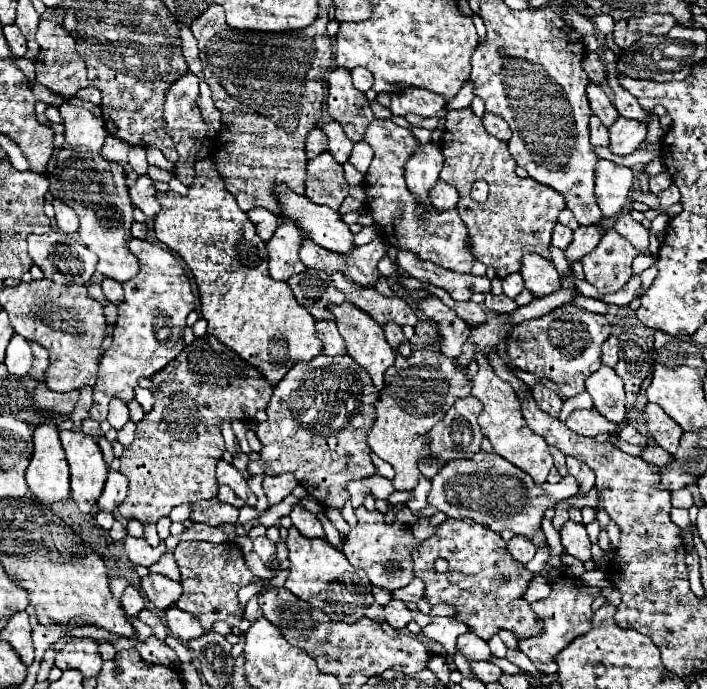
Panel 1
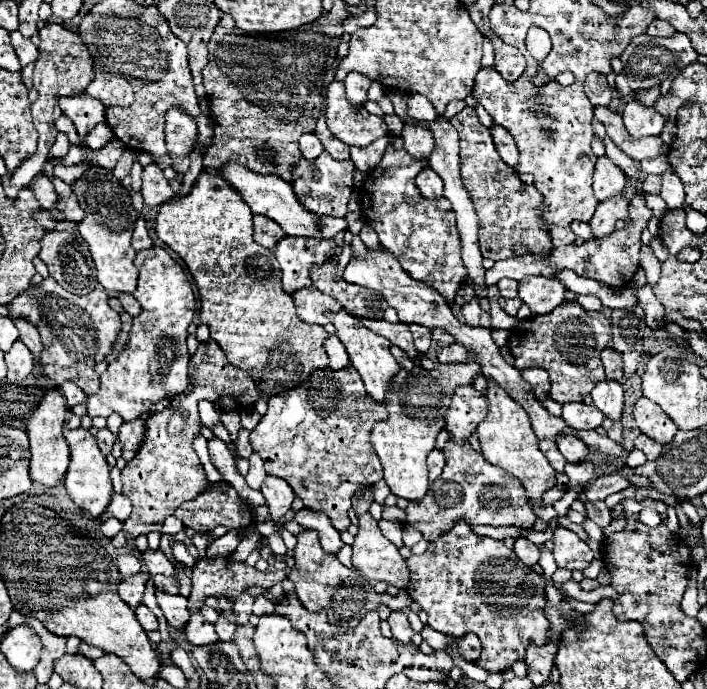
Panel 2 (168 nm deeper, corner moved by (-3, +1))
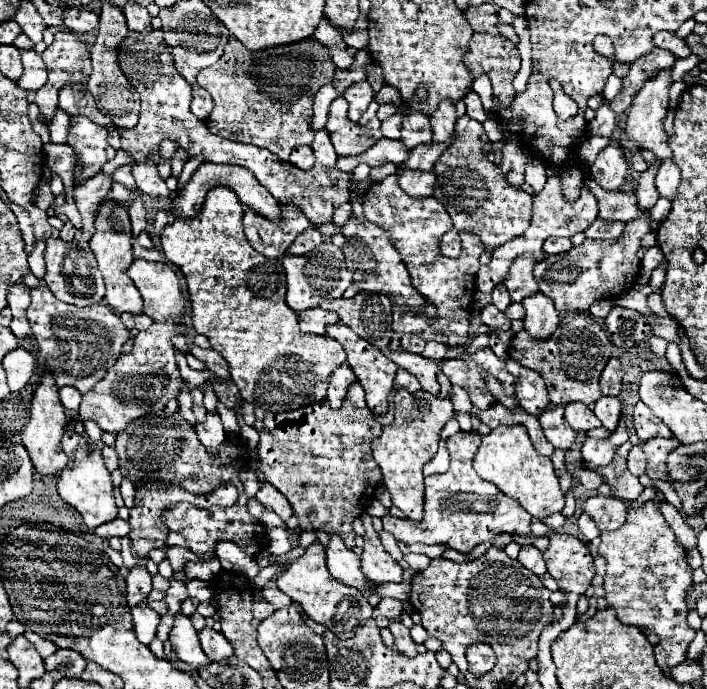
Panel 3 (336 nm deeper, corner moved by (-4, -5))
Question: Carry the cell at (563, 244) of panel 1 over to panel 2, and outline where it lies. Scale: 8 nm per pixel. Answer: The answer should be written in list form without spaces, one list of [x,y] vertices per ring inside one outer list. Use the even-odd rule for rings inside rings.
[[[553,225],[549,231],[551,231],[551,241],[553,241],[555,247],[571,245],[575,241],[575,233],[569,227],[557,227],[557,225]]]

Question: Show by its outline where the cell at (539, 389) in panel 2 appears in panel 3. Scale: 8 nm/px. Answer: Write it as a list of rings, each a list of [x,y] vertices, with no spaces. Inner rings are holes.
[[[512,359],[506,361],[506,369],[510,375],[514,375],[514,385],[516,385],[514,395],[520,403],[520,407],[532,415],[540,415],[546,409],[546,405],[550,403],[548,391],[546,391],[546,385],[544,385],[544,379],[540,377],[540,373],[526,369]]]

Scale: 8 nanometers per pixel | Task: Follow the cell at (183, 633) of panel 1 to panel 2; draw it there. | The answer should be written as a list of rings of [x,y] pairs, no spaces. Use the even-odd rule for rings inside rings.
[[[201,613],[191,615],[191,619],[185,623],[183,635],[187,637],[187,641],[191,645],[209,645],[209,643],[215,643],[219,639],[213,623],[209,623]]]

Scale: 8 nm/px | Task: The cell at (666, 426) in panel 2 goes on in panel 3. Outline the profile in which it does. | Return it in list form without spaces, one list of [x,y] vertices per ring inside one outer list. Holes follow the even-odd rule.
[[[644,403],[634,407],[634,429],[642,441],[652,437],[672,437],[672,431]]]

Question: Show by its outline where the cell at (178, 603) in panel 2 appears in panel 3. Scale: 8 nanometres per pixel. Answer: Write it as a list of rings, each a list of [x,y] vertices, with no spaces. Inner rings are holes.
[[[182,613],[176,615],[176,619],[174,619],[174,627],[170,631],[170,643],[172,643],[172,649],[176,653],[174,659],[188,663],[196,671],[210,665],[210,659],[206,659],[206,655],[200,647],[198,633],[194,631],[190,619]]]

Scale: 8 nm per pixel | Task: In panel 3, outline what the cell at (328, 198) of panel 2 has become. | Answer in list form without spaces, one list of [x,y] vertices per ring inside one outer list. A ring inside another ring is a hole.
[[[150,31],[146,35],[130,33],[120,47],[120,67],[130,85],[140,93],[142,109],[140,109],[140,121],[134,129],[120,131],[122,137],[122,149],[128,151],[136,163],[150,161],[155,165],[160,162],[159,145],[164,139],[176,141],[180,147],[184,147],[190,155],[204,155],[210,163],[222,163],[222,165],[240,165],[256,175],[256,179],[278,199],[280,203],[294,203],[314,225],[330,223],[332,213],[336,207],[348,203],[348,173],[342,173],[334,167],[322,167],[316,163],[310,171],[300,171],[298,167],[284,163],[268,149],[254,147],[240,141],[230,141],[218,135],[212,135],[204,121],[194,117],[190,113],[190,101],[192,101],[192,87],[188,81],[184,81],[174,63],[170,49],[162,41],[162,31]]]

